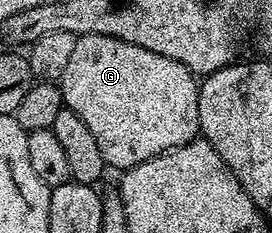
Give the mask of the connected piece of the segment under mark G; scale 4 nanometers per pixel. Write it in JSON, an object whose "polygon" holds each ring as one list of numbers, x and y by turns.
{"polygon":[[103,34,78,36,75,50,71,50,71,59,63,69,59,87,64,107,83,118,87,130,91,130,91,135,95,137,99,154,103,154,110,169,139,166,139,162,147,162,198,139,201,131,197,105,198,77,189,72,187,66,171,58,163,58,163,54,155,54,155,50,143,50,143,46,135,46,119,38]]}

